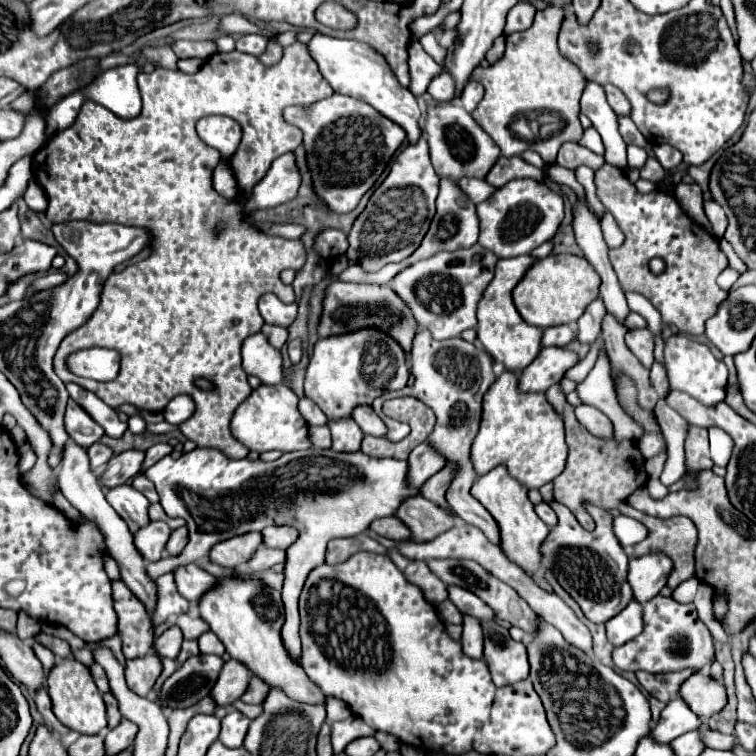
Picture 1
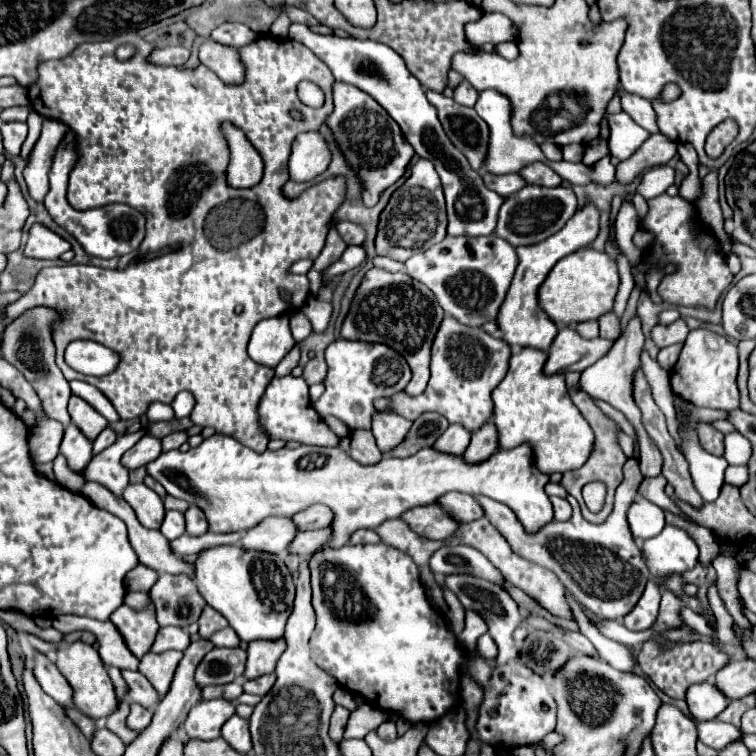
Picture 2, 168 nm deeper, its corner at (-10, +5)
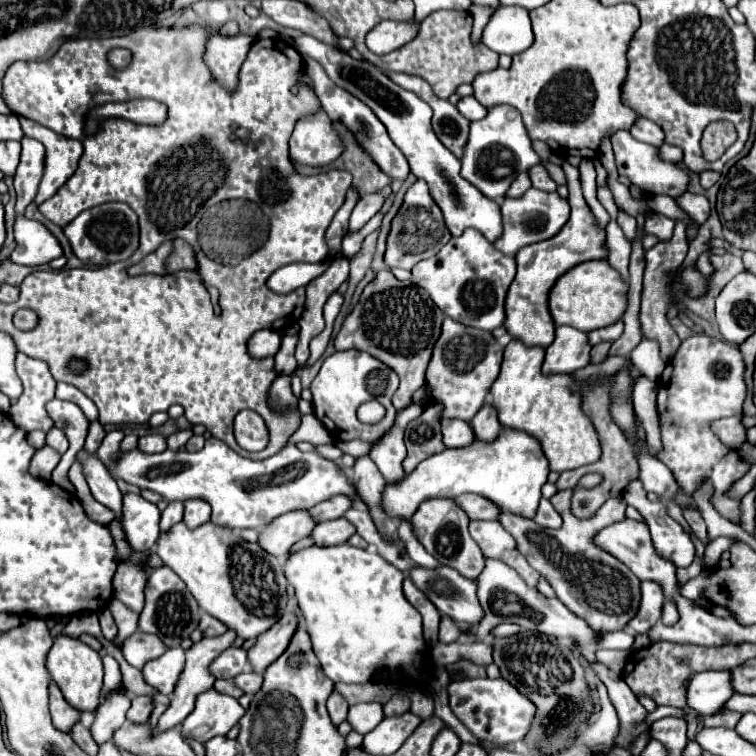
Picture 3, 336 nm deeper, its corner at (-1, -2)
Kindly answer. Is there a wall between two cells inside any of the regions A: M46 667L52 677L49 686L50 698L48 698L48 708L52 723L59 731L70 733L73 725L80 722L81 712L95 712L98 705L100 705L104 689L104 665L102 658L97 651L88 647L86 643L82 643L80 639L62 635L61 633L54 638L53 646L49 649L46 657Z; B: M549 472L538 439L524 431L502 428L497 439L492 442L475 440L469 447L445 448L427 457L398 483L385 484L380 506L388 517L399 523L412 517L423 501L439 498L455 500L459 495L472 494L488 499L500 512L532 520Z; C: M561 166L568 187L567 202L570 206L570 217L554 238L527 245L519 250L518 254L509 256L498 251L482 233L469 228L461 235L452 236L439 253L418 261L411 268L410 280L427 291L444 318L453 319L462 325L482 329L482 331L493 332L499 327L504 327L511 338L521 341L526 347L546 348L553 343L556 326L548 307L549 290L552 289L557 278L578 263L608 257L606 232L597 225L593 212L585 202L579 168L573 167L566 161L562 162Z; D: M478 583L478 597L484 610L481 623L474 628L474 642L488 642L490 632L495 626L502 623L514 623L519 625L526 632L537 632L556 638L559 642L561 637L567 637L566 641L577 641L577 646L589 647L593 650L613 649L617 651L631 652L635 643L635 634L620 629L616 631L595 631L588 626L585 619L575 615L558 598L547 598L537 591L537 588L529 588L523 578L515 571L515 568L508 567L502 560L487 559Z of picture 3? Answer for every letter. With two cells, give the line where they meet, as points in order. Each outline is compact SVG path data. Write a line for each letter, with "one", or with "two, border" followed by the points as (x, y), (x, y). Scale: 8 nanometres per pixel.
A: two, border (52, 679), (62, 696), (80, 712)
B: one
C: two, border (514, 256), (515, 273), (508, 285), (504, 298), (502, 326)
D: one

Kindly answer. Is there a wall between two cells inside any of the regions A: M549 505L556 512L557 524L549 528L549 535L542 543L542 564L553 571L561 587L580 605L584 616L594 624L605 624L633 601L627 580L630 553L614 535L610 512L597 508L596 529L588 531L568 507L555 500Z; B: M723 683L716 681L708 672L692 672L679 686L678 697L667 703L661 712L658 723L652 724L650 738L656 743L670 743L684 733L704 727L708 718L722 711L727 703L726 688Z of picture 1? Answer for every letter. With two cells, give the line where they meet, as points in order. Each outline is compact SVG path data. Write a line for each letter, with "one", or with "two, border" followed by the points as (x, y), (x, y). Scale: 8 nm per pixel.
A: one
B: two, border (678, 696), (691, 710), (704, 723)

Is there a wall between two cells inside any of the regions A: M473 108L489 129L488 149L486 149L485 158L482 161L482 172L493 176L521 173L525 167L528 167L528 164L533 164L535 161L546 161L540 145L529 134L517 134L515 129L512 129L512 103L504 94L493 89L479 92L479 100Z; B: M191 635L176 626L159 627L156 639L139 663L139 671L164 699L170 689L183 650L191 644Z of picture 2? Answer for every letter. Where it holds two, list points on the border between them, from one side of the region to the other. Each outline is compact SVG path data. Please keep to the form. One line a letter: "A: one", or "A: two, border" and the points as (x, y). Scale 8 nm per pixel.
A: one
B: two, border (149, 651), (160, 652), (167, 649), (175, 649), (182, 652)

